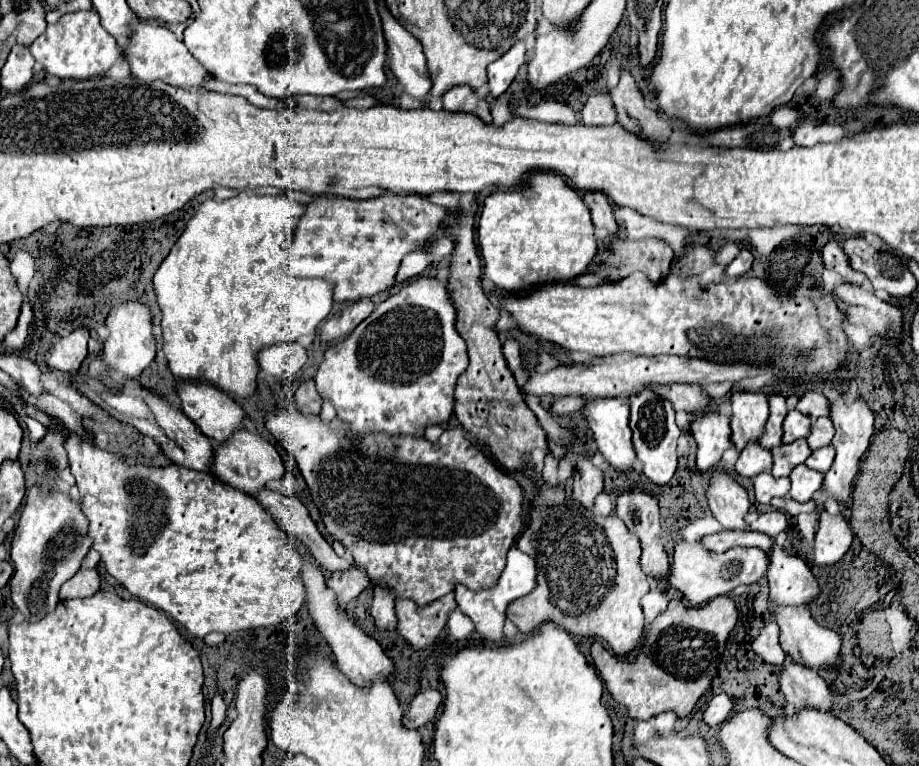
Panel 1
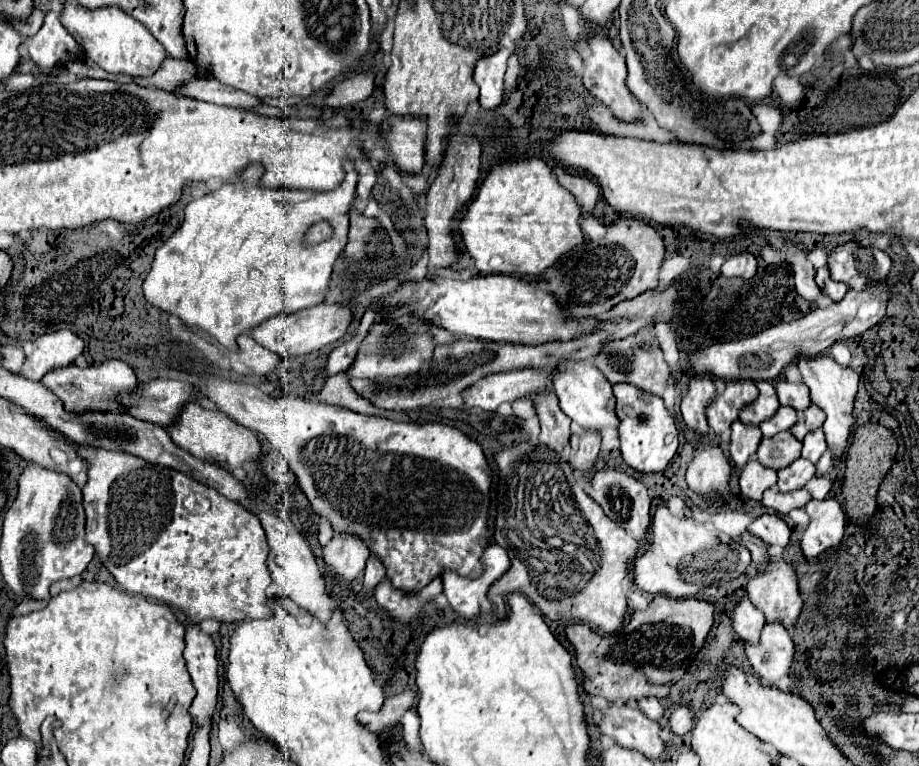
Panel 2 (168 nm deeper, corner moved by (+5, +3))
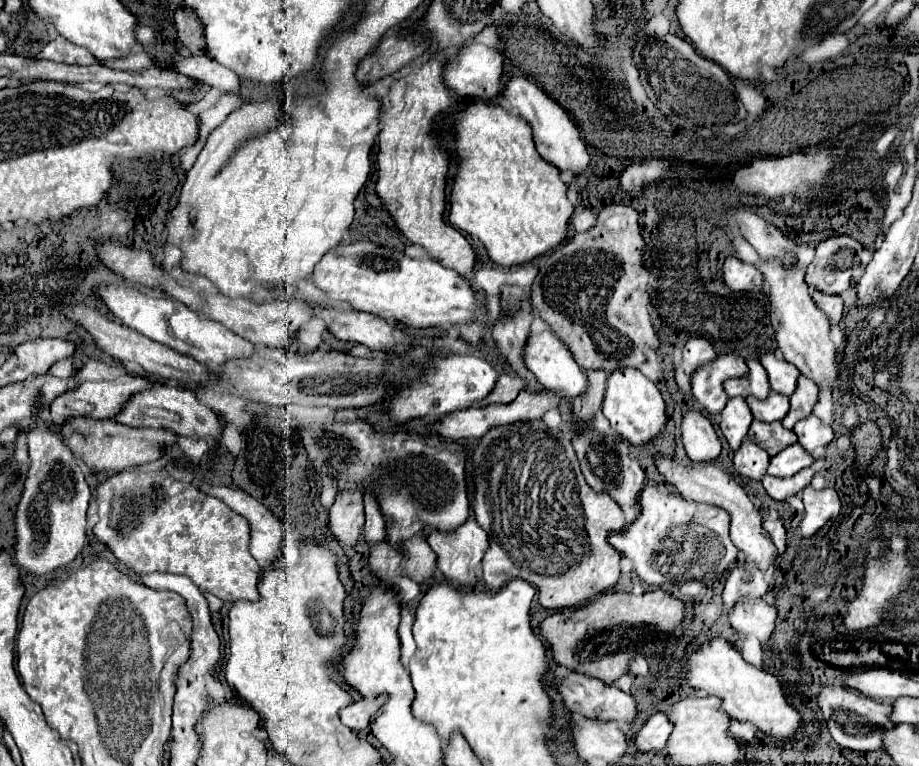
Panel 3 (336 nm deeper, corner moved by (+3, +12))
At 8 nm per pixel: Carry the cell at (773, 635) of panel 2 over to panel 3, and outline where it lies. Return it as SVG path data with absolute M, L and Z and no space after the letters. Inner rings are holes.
M737 600L737 604L729 610L729 624L747 636L757 636L761 642L769 640L775 632L777 610L769 606L765 600Z

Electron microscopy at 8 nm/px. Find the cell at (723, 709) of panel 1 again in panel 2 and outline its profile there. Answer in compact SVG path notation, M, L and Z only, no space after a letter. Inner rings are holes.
M681 705L673 711L671 719L669 719L669 725L671 725L671 731L677 733L677 735L685 735L693 729L695 725L695 711L689 707L689 705Z

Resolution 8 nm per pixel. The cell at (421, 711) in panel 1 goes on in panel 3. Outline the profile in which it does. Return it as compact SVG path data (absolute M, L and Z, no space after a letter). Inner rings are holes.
M377 696L377 698L365 698L365 700L357 700L349 706L345 706L341 712L339 712L339 718L341 722L359 732L359 730L365 730L369 726L369 720L371 716L379 710L379 706L385 702L387 698L385 696Z

